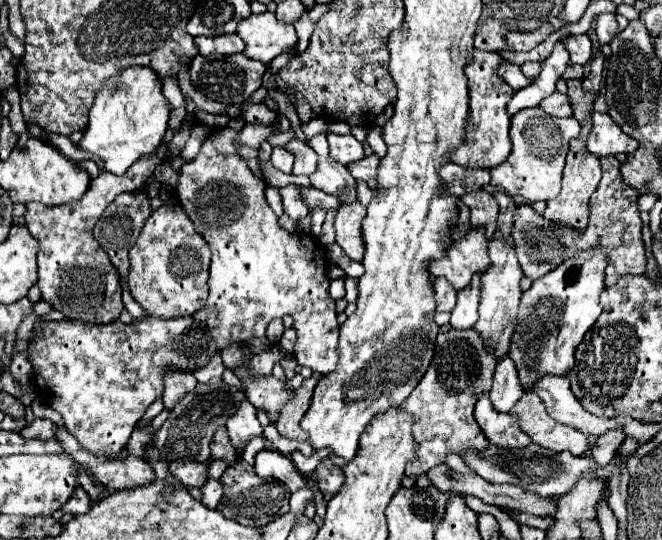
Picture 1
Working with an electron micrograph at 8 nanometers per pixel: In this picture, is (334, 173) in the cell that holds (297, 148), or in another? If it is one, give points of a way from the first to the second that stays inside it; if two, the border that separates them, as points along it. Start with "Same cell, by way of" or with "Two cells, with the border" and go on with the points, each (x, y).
Two cells, with the border (308, 144), (315, 150), (315, 153), (317, 153), (318, 155), (318, 165), (316, 173), (313, 173), (310, 178)

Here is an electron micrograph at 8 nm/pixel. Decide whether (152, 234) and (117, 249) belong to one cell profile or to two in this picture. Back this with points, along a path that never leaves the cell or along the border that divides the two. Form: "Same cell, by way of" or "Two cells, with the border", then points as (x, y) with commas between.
Two cells, with the border (148, 316), (148, 313), (131, 295), (127, 285), (127, 275), (129, 274), (130, 267), (129, 249), (137, 242), (145, 221), (151, 216), (152, 210)

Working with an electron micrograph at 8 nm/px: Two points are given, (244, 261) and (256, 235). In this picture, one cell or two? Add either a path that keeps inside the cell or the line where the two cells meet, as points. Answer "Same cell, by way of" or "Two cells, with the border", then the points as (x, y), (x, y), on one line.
Same cell, by way of (243, 246)

